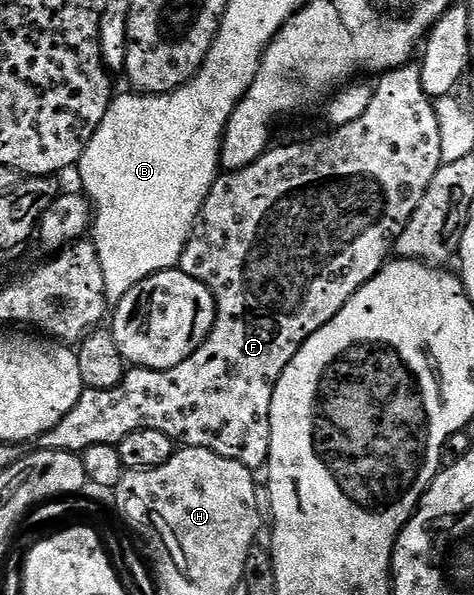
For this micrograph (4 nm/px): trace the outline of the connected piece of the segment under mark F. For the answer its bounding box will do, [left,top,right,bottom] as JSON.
[37,63,444,471]

